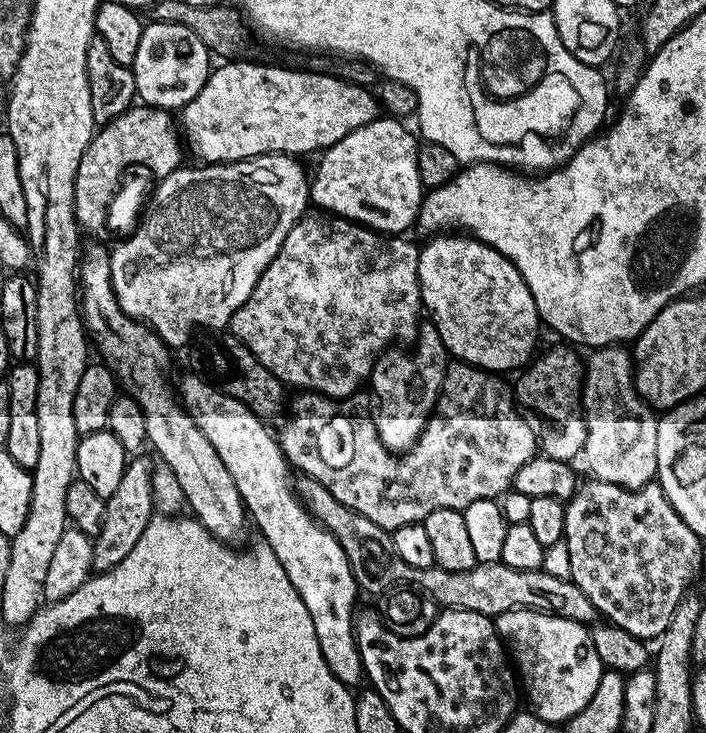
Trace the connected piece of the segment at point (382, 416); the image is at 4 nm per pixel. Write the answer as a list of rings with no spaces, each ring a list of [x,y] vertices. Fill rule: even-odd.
[[[430,322],[419,325],[418,335],[411,345],[412,352],[403,352],[400,348],[403,347],[392,346],[381,352],[370,377],[372,392],[376,395],[374,417],[377,434],[393,454],[412,448],[422,434],[437,406],[444,373],[448,371],[450,363],[448,348]]]

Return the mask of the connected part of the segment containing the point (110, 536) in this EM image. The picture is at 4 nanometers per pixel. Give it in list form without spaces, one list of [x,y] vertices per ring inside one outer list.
[[[132,458],[125,463],[122,482],[118,482],[114,494],[107,496],[104,501],[104,517],[101,518],[100,529],[92,542],[93,573],[108,572],[114,566],[118,566],[118,562],[122,562],[122,558],[126,558],[126,554],[130,554],[130,550],[138,546],[142,530],[146,530],[146,526],[152,521],[154,515],[150,490],[152,465],[147,459],[145,461],[136,459],[140,458]]]

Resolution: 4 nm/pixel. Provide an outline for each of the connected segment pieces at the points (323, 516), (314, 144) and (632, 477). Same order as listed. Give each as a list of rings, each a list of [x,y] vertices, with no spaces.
[[[300,474],[295,477],[294,487],[306,511],[327,532],[334,534],[338,546],[342,546],[356,579],[357,589],[361,593],[383,593],[393,586],[411,586],[427,592],[444,610],[470,610],[474,614],[495,618],[515,608],[533,608],[535,612],[551,612],[554,616],[561,616],[585,626],[591,625],[597,619],[598,613],[590,598],[586,598],[586,594],[582,594],[582,590],[578,590],[578,586],[570,578],[555,576],[543,570],[514,570],[501,563],[476,563],[470,570],[461,572],[442,570],[435,566],[410,566],[402,562],[402,558],[398,558],[390,532],[385,532],[383,528],[370,522],[370,519],[338,502],[321,482]]]
[[[232,58],[221,68],[213,67],[209,71],[206,82],[202,86],[202,90],[198,90],[198,94],[192,101],[184,105],[178,116],[178,124],[182,129],[183,139],[186,141],[186,148],[189,153],[192,152],[197,156],[197,161],[209,164],[232,164],[235,160],[249,160],[251,156],[268,156],[271,152],[282,152],[285,156],[294,156],[304,158],[307,152],[315,152],[320,154],[328,149],[340,139],[345,138],[351,131],[358,130],[359,127],[366,126],[367,123],[374,122],[381,115],[382,109],[380,103],[377,102],[375,95],[367,87],[359,84],[353,84],[350,80],[341,80],[339,75],[332,74],[327,76],[324,72],[299,72],[296,68],[279,68],[276,64],[255,64],[249,58]]]
[[[609,346],[595,349],[587,357],[584,366],[584,391],[582,403],[584,405],[584,421],[586,422],[586,442],[582,453],[582,460],[588,463],[588,468],[595,479],[610,482],[614,486],[623,488],[641,488],[656,480],[658,466],[658,416],[644,401],[636,389],[634,375],[634,361],[629,349],[624,346]]]

